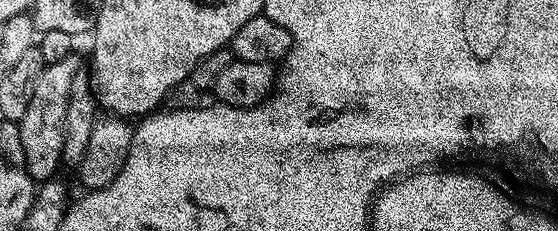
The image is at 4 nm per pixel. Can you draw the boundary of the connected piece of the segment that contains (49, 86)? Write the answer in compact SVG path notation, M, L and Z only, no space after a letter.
M73 54L62 58L62 62L45 64L42 78L34 85L34 98L26 114L18 122L22 134L22 150L26 154L26 166L32 179L37 182L53 179L62 168L61 156L63 131L66 128L68 99L71 96L71 80L82 71L79 55Z

